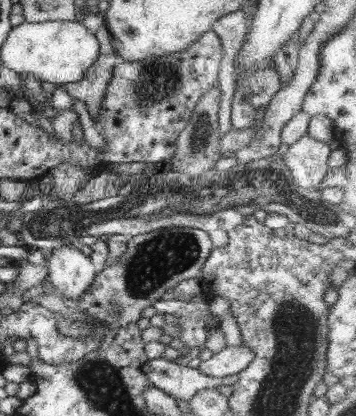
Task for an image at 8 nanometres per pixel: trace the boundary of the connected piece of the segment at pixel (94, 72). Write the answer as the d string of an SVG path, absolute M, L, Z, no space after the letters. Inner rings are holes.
M105 25L96 30L95 36L100 44L101 54L99 54L98 60L89 68L83 80L62 85L69 92L71 98L77 100L78 103L85 104L93 120L96 120L97 112L100 112L108 82L113 75L113 69L124 62L115 53L112 45L112 36Z

